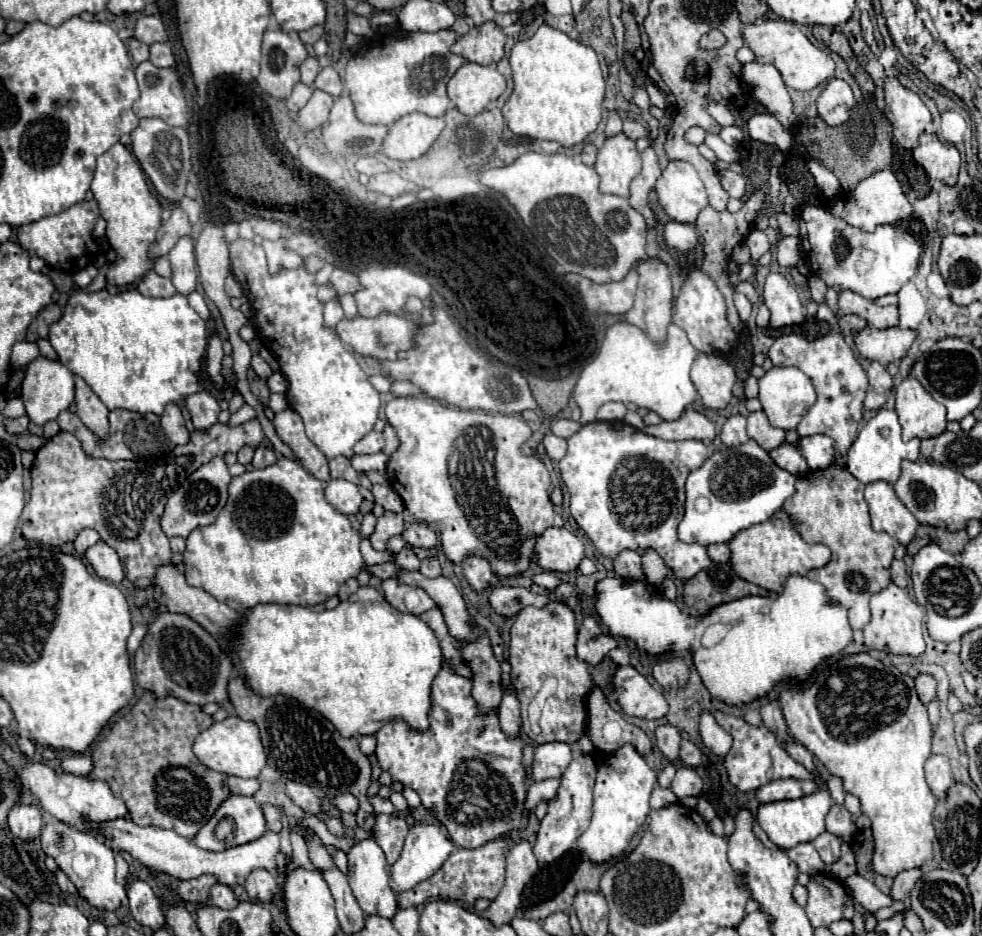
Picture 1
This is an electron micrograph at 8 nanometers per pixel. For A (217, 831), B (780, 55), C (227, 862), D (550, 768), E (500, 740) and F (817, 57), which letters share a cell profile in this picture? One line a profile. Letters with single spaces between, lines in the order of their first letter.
A
B F
C
D
E

